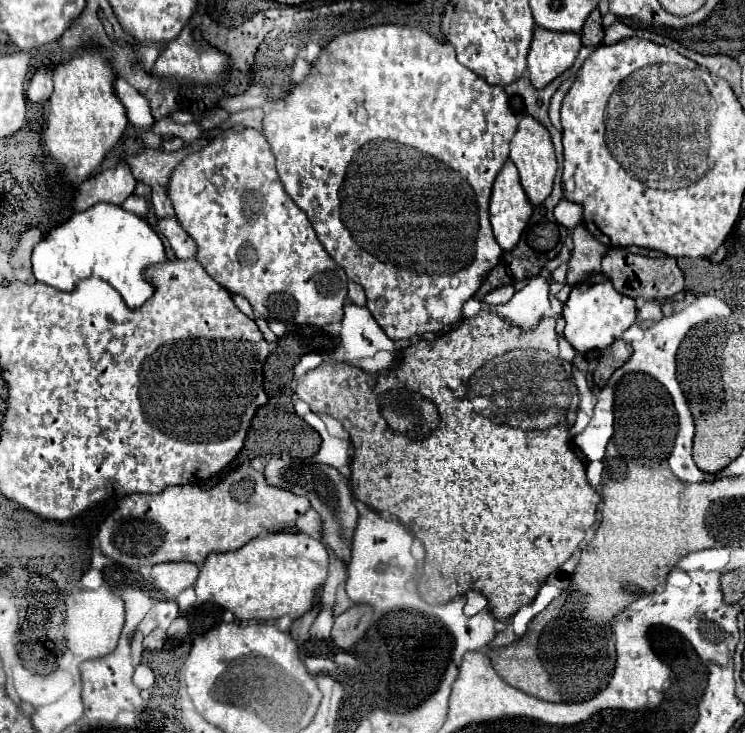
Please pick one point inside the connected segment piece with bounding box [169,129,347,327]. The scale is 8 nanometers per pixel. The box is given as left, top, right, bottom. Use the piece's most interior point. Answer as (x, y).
(252, 239)

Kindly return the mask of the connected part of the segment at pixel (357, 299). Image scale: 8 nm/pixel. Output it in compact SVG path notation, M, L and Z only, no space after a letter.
M349 281L349 299L355 303L355 305L365 305L365 293L363 293L363 287Z

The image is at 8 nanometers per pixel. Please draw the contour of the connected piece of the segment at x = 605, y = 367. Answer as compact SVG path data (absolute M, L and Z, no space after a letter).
M617 339L609 349L603 351L599 363L597 363L597 369L593 371L593 379L595 379L595 385L597 387L605 387L605 381L611 377L611 373L615 369L619 369L631 355L631 345L625 343L623 339Z

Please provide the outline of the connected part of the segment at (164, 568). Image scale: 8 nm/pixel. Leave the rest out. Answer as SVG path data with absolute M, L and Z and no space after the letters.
M159 563L153 565L151 577L153 583L159 587L161 593L171 601L175 599L183 589L191 587L197 581L199 569L193 563Z

